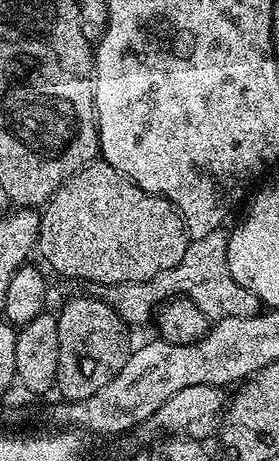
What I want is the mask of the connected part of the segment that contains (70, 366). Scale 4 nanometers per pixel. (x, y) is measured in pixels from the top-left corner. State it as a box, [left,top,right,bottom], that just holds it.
[56,295,132,401]

